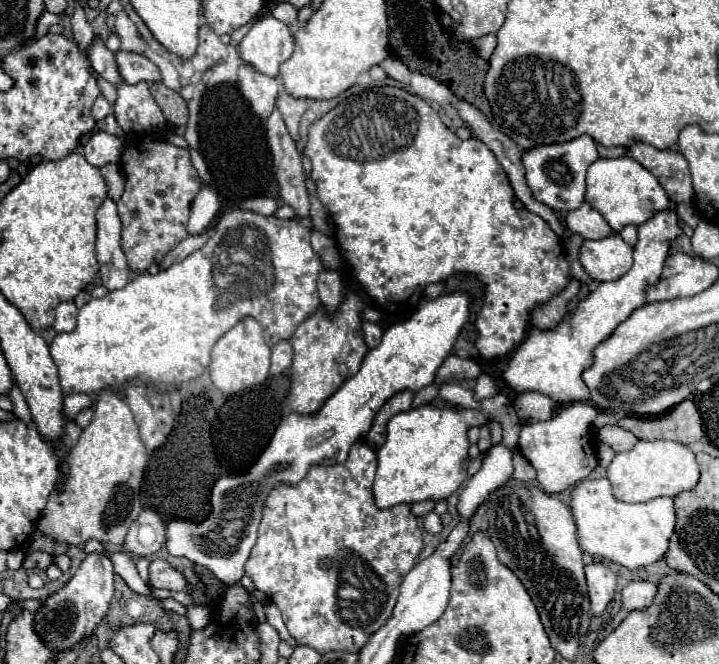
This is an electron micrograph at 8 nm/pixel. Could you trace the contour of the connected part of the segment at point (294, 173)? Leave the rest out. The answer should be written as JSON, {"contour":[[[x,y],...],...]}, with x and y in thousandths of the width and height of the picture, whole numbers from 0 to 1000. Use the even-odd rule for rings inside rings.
{"contour":[[[385,163],[371,178],[371,214],[380,232],[380,256],[388,274],[391,301],[402,307],[416,328],[430,328],[430,295],[419,253],[419,232]]]}

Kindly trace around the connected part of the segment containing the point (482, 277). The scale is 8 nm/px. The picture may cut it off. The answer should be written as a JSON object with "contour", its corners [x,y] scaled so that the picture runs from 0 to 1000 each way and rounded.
{"contour":[[[533,130],[533,133],[513,133],[497,145],[485,145],[469,163],[463,163],[458,172],[452,172],[446,181],[435,184],[430,193],[430,214],[424,223],[424,232],[435,244],[435,259],[433,268],[441,277],[441,295],[460,322],[466,340],[469,340],[469,364],[471,373],[477,377],[483,395],[491,401],[491,413],[497,419],[497,426],[502,429],[513,446],[529,461],[540,462],[542,470],[554,470],[558,465],[570,468],[570,443],[587,438],[597,428],[619,425],[619,419],[630,413],[658,413],[669,428],[675,440],[672,461],[663,473],[661,494],[666,500],[663,506],[663,527],[672,539],[705,539],[733,506],[736,482],[741,467],[750,458],[758,458],[769,446],[775,446],[791,425],[794,425],[794,410],[791,410],[791,395],[786,389],[786,380],[780,373],[777,358],[769,352],[769,346],[761,340],[758,331],[752,331],[747,322],[739,322],[730,313],[716,313],[716,292],[708,277],[708,268],[702,265],[702,256],[686,235],[686,229],[669,217],[663,208],[652,211],[638,211],[611,178],[611,172],[583,145],[569,142],[561,133],[547,133],[547,130]]]}

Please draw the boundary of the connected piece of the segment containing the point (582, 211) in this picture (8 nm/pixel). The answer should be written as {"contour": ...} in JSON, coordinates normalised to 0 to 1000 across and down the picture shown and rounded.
{"contour":[[[811,304],[803,316],[794,316],[786,328],[786,340],[816,358],[816,361],[836,361],[841,355],[853,355],[855,349],[847,343],[847,337],[841,334],[841,328],[816,304]]]}

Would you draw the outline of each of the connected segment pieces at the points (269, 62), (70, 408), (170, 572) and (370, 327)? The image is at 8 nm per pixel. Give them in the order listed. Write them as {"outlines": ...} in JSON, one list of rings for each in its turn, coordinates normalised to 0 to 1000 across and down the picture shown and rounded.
{"outlines":[[[[366,24],[335,60],[332,81],[363,111],[388,114],[388,99],[408,81],[408,42],[380,24]]],[[[96,593],[96,596],[90,596],[90,608],[88,611],[90,611],[90,627],[96,633],[102,633],[104,623],[110,623],[113,617],[127,611],[127,599],[121,593]]],[[[213,843],[207,849],[207,883],[229,886],[229,889],[255,889],[263,892],[263,880],[257,877],[255,864],[243,858],[229,843]]],[[[519,485],[505,488],[505,509],[513,524],[522,524],[530,515],[530,506],[533,506],[533,494],[527,488],[519,488]]]]}

